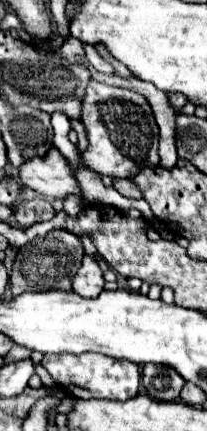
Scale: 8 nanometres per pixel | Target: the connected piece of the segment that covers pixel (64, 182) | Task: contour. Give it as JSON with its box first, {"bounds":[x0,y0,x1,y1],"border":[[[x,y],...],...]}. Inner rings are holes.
{"bounds":[19,147,79,197],"border":[[[51,147],[43,159],[27,159],[23,167],[19,167],[19,177],[25,187],[35,189],[47,197],[65,197],[65,195],[79,195],[79,185],[71,175],[69,163],[65,157]]]}

